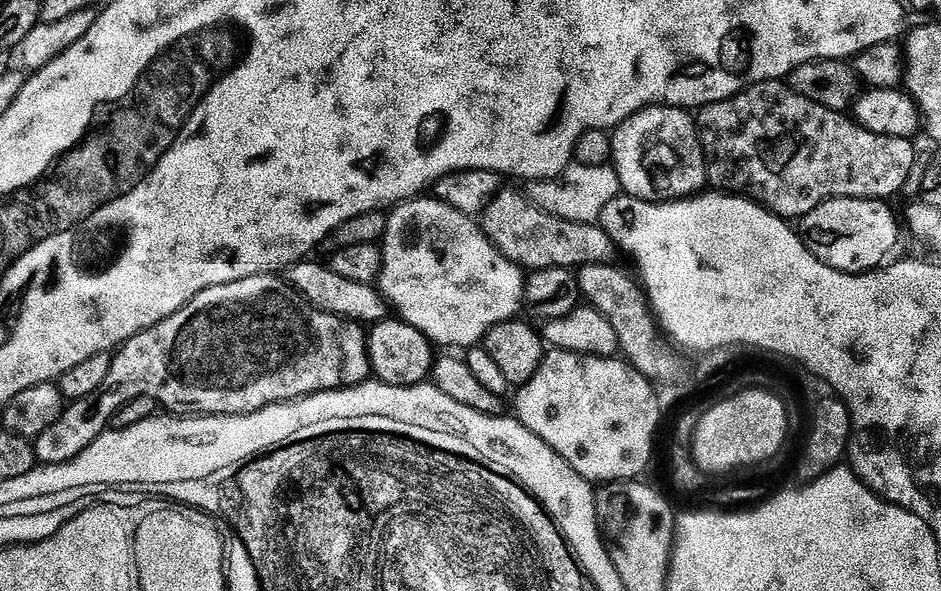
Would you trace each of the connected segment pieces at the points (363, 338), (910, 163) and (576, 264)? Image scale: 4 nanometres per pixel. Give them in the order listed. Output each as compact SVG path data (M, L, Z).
M276 274L251 276L202 290L187 306L177 310L173 316L166 317L162 323L147 328L145 332L140 332L132 337L127 344L123 345L122 352L128 356L133 356L133 360L128 364L128 372L132 376L140 376L143 372L151 370L152 364L144 355L164 356L164 364L168 367L169 372L168 380L172 383L173 388L173 402L180 404L184 414L198 416L245 416L251 412L269 408L271 404L287 404L289 400L302 400L306 396L314 395L315 392L333 392L336 388L362 384L373 375L372 362L368 359L368 336L365 329L355 320L343 320L341 316L335 316L320 308L315 308L302 293L297 292L288 283L287 279Z
M767 80L729 100L708 104L699 109L698 127L708 160L709 185L751 198L785 222L799 221L822 206L822 202L834 198L893 198L907 186L916 168L916 144L911 139L871 132L851 115L835 112L803 96L784 80Z
M506 190L497 196L495 202L491 203L482 213L482 227L486 235L504 256L510 260L515 260L521 269L566 268L579 270L585 264L612 264L615 261L614 258L616 254L618 255L618 245L610 238L610 234L606 234L606 230L601 228L599 223L575 224L569 220L559 220L557 216L549 216L529 197L528 200L520 192Z

